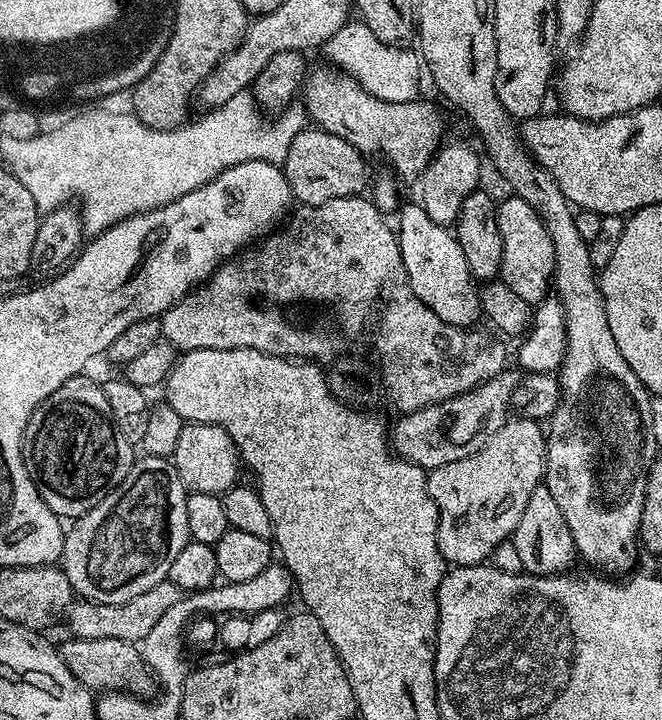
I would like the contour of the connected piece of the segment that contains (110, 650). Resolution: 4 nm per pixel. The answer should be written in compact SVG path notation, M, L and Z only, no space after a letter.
M69 637L59 645L60 657L79 681L96 692L125 691L144 696L154 688L154 678L136 644L118 638L78 639Z

